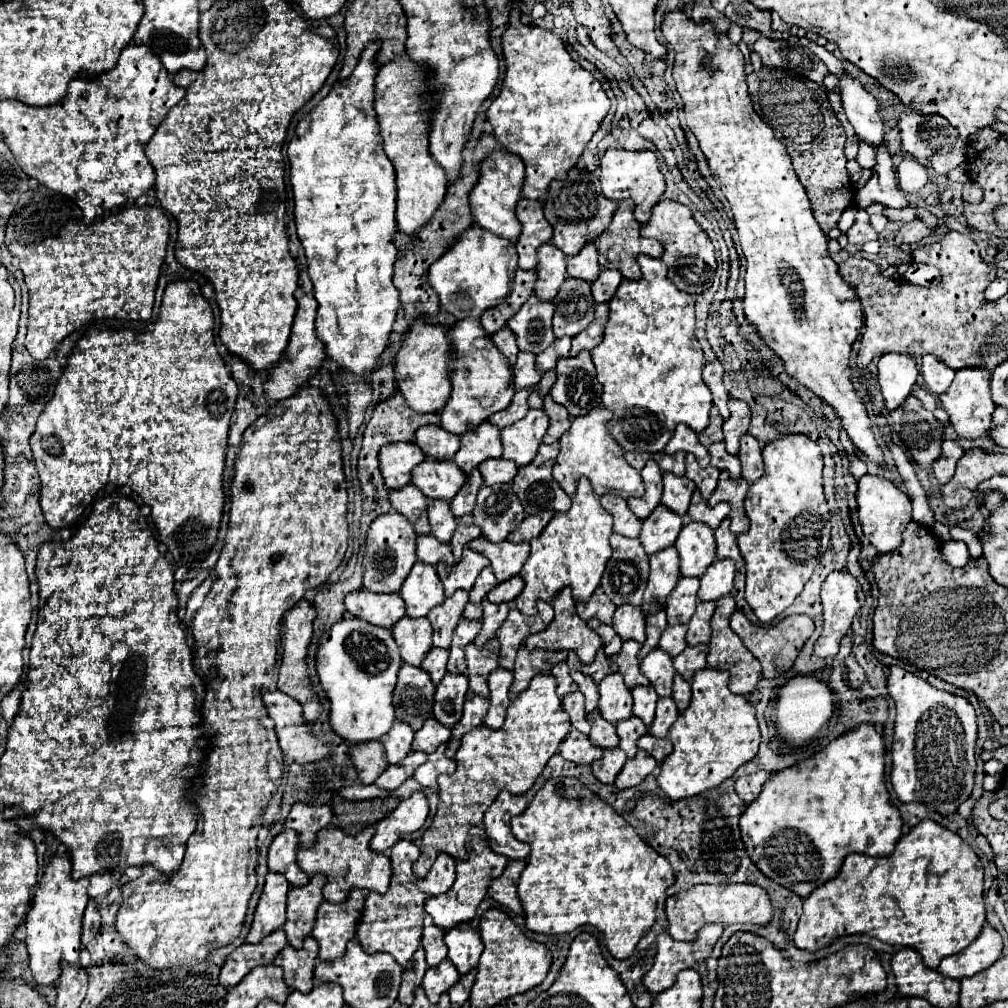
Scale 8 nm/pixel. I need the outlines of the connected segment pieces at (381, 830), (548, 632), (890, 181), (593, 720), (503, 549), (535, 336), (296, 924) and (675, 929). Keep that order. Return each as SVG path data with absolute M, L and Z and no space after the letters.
M422 791L414 793L408 799L402 799L400 805L376 825L376 835L370 841L372 851L386 851L404 835L418 831L428 817L428 801Z
M570 589L560 591L554 599L554 621L540 635L526 639L526 649L550 649L550 651L574 651L582 663L592 663L596 651L602 647L602 639L576 615L576 603Z
M886 147L876 149L876 165L872 167L872 171L874 171L872 179L856 193L860 207L864 209L870 203L882 203L884 207L892 207L892 209L908 207L904 191L898 189L892 157Z
M592 711L588 715L588 721L592 725L592 731L590 731L592 745L596 745L600 749L614 749L614 747L618 747L616 727L612 723L608 723L606 719L602 719L600 711Z
M484 537L470 541L468 547L490 559L492 571L494 571L498 583L504 583L504 581L512 579L514 575L518 575L530 555L528 543L512 543L512 541L492 543Z
M532 295L520 307L520 311L508 321L508 327L516 335L520 351L530 351L538 355L554 341L552 315L554 315L552 303L540 303L536 295Z
M314 875L308 885L292 887L288 893L288 915L284 923L284 931L288 935L288 943L294 949L302 947L304 937L310 935L316 919L318 905L322 903L322 887L326 885L326 875Z
M748 883L734 885L698 885L690 891L668 897L666 901L666 917L668 917L668 933L676 941L694 941L698 931L708 923L732 925L732 923L754 923L768 925L772 921L772 905L768 893L762 887Z

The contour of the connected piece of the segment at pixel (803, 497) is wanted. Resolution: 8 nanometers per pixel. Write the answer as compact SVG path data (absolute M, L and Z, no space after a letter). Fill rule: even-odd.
M788 435L768 443L762 449L766 471L760 481L752 483L744 499L750 531L738 537L740 553L746 561L746 601L762 623L770 623L802 593L806 581L820 563L820 555L830 545L830 513L822 487L822 451L806 435Z

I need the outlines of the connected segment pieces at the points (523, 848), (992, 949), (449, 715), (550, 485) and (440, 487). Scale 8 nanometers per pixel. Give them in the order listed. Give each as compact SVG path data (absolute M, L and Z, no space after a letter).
M502 791L484 815L484 827L486 835L490 837L490 847L508 859L526 859L530 855L528 843L520 843L510 831L512 815L524 813L526 807L528 799L524 795Z
M988 923L982 927L980 935L964 949L960 955L948 955L942 959L938 973L950 979L972 977L984 969L988 969L1002 955L1002 937Z
M448 673L436 687L434 719L452 729L462 717L466 691L468 691L468 677Z
M542 443L532 465L520 467L516 479L512 481L512 491L516 493L528 515L536 515L548 509L568 511L570 507L570 497L560 489L560 485L552 477L552 467L556 463L558 451L558 443Z
M426 459L412 471L412 485L416 485L430 499L452 501L464 481L464 473L452 461L436 463L436 459Z

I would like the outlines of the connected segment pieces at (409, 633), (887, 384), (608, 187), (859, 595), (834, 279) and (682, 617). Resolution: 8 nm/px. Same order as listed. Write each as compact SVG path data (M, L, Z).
M402 617L394 629L396 645L400 647L400 655L406 663L420 667L426 659L428 651L432 649L432 625L426 617L422 619L410 619Z
M886 353L878 361L878 383L888 411L900 407L910 395L918 377L916 359L900 353Z
M608 149L600 159L600 183L604 197L612 201L632 199L636 203L636 219L644 225L650 221L652 207L662 199L666 181L658 167L658 159L652 151L624 151L624 149Z
M834 571L822 587L824 629L814 645L818 657L834 657L840 649L840 639L848 633L854 615L864 605L864 591L848 571Z
M666 13L662 21L662 33L670 49L676 53L674 81L680 97L684 99L688 127L696 135L700 149L708 159L710 171L720 183L720 189L734 213L734 223L746 257L744 315L748 323L754 325L766 347L770 347L776 357L782 359L786 375L794 377L800 385L834 407L856 449L876 465L884 467L886 461L874 437L872 421L866 413L866 403L856 393L850 375L852 345L864 325L862 303L856 295L856 289L840 277L838 265L828 253L828 237L822 233L812 215L810 201L792 169L786 145L754 111L744 75L744 55L740 53L738 45L734 45L724 33L716 31L710 23L694 23L686 13Z
M682 577L678 581L676 589L668 595L668 601L666 601L668 625L688 623L692 619L696 603L698 603L698 597L696 597L698 587L700 587L698 577Z

